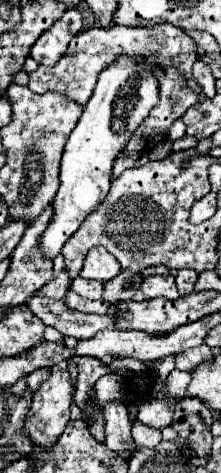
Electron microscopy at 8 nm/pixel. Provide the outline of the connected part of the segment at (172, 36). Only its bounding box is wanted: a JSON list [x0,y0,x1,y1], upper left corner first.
[27,23,205,105]

